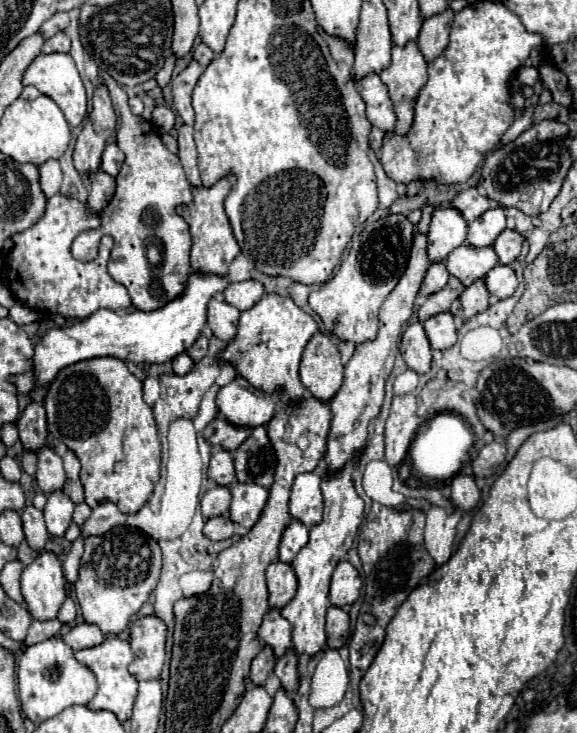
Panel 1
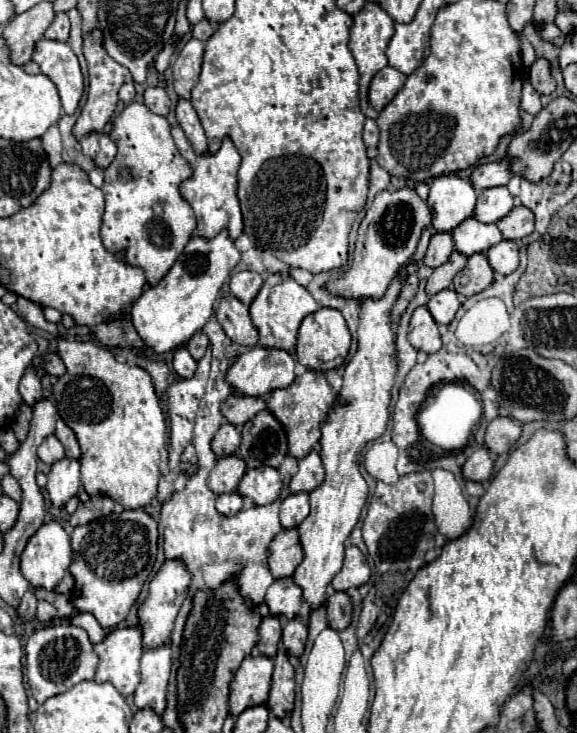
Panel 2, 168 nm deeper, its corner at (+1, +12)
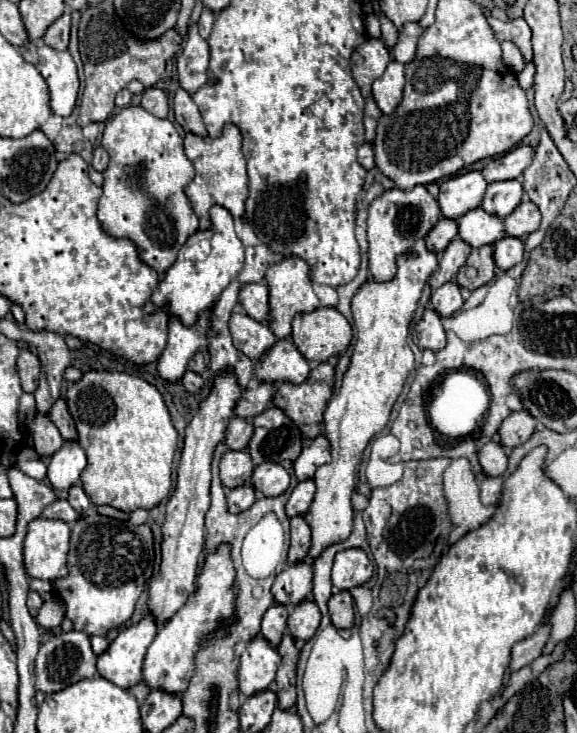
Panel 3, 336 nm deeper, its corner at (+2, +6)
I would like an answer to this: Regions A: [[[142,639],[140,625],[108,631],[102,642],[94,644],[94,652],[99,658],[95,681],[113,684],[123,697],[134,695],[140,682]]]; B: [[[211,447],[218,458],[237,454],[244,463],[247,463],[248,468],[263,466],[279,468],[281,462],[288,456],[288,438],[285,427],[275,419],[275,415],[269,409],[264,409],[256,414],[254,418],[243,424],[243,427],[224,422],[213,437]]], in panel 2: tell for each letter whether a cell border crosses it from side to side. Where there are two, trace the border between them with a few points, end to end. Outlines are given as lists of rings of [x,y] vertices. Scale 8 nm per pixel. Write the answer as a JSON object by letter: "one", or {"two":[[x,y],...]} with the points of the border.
{"A":"one","B":{"two":[[240,427],[239,434],[241,439],[236,453]]}}

